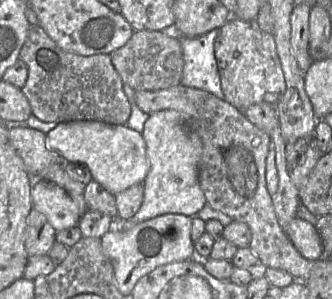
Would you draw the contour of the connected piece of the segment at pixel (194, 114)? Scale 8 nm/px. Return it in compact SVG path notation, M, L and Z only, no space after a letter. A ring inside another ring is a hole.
M182 84L156 91L135 91L135 101L138 107L148 115L161 110L175 110L184 115L189 127L202 141L203 151L198 170L200 186L207 203L216 211L231 217L233 221L240 221L249 226L252 234L249 248L258 257L259 266L284 270L292 275L295 281L306 283L315 261L303 257L281 228L272 196L267 189L266 160L272 145L270 135L252 124L241 111L226 100L222 100L205 90Z

